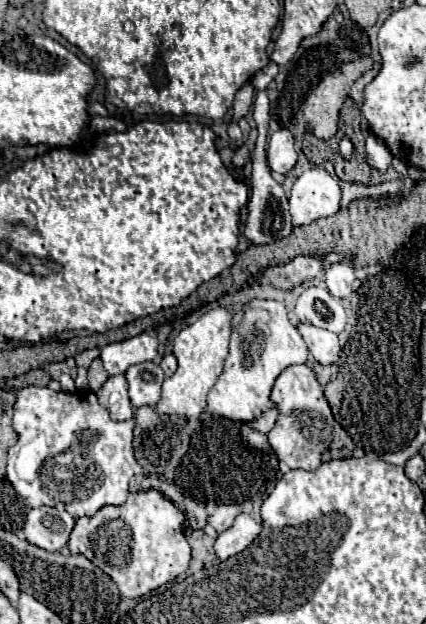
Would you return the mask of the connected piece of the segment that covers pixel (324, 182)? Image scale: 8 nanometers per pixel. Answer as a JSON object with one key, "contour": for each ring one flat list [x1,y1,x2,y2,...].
{"contour":[[311,168,303,172,291,188,291,220,293,226,311,224,319,218,337,214,341,208,341,190,337,180,323,168]]}

